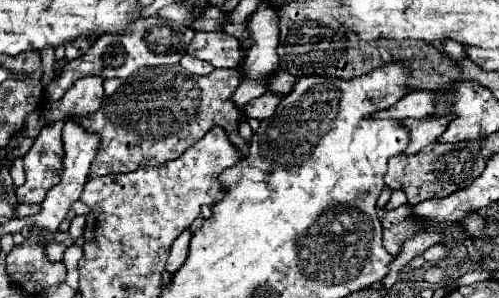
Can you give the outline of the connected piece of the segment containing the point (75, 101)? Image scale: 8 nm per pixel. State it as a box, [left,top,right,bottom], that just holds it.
[45,76,103,124]

